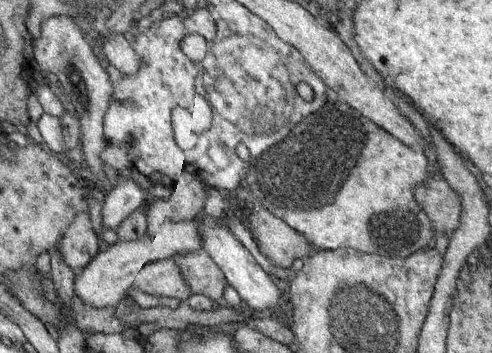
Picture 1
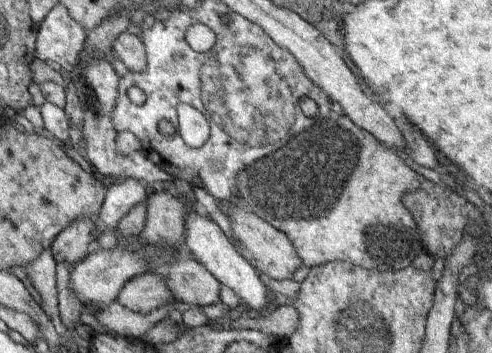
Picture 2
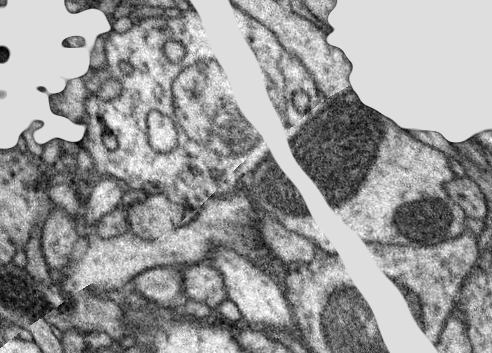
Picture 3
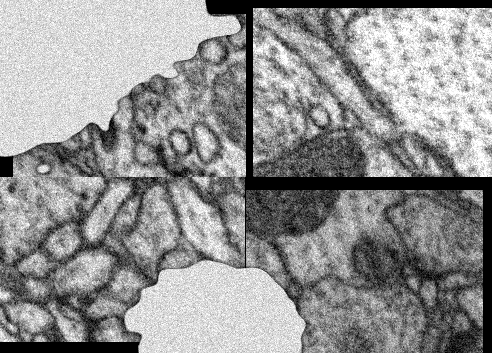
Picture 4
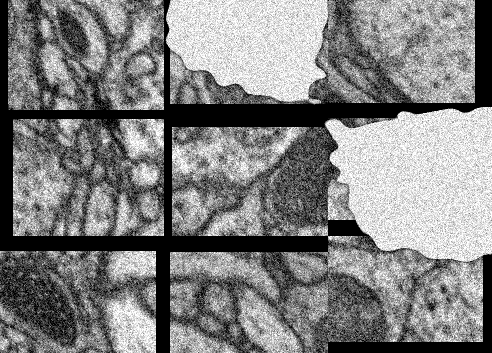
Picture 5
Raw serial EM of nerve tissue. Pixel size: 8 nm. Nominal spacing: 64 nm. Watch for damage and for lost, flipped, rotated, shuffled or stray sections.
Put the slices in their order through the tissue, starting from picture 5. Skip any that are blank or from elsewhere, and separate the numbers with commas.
5, 3, 1, 2, 4

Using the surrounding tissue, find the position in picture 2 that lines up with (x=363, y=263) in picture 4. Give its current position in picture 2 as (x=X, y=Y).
(x=373, y=250)

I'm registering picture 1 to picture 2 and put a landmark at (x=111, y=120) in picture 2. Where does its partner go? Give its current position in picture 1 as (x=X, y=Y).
(x=107, y=130)

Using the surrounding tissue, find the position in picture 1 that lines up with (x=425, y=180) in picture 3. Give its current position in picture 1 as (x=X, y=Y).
(x=403, y=186)

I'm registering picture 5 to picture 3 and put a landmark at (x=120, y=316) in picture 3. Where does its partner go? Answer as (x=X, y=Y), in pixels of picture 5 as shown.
(x=116, y=331)

